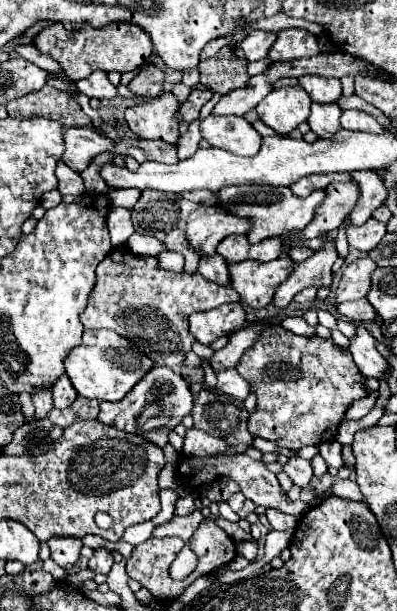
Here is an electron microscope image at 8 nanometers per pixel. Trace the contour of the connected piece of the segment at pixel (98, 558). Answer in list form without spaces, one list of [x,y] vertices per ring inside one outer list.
[[[104,547],[94,549],[94,555],[88,561],[88,567],[92,571],[98,571],[98,573],[108,573],[112,569],[112,565],[114,565],[112,551],[110,549],[104,549]]]

